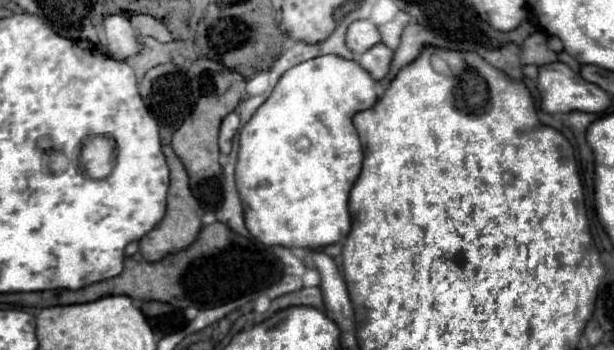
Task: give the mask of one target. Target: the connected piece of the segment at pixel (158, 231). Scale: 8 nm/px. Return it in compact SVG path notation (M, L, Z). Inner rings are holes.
M170 144L162 146L162 152L166 156L166 162L170 166L170 188L168 188L168 208L166 208L166 216L160 220L160 224L150 230L142 240L140 240L140 254L148 260L148 262L156 262L176 250L184 250L184 246L190 246L196 240L196 234L200 230L200 216L204 214L200 204L194 200L194 196L190 194L188 188L188 174L182 166L182 162L176 158L174 150Z

